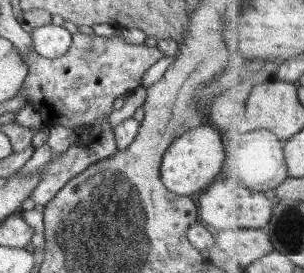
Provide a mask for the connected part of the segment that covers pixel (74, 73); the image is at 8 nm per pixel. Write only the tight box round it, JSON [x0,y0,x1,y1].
[18,33,163,205]

